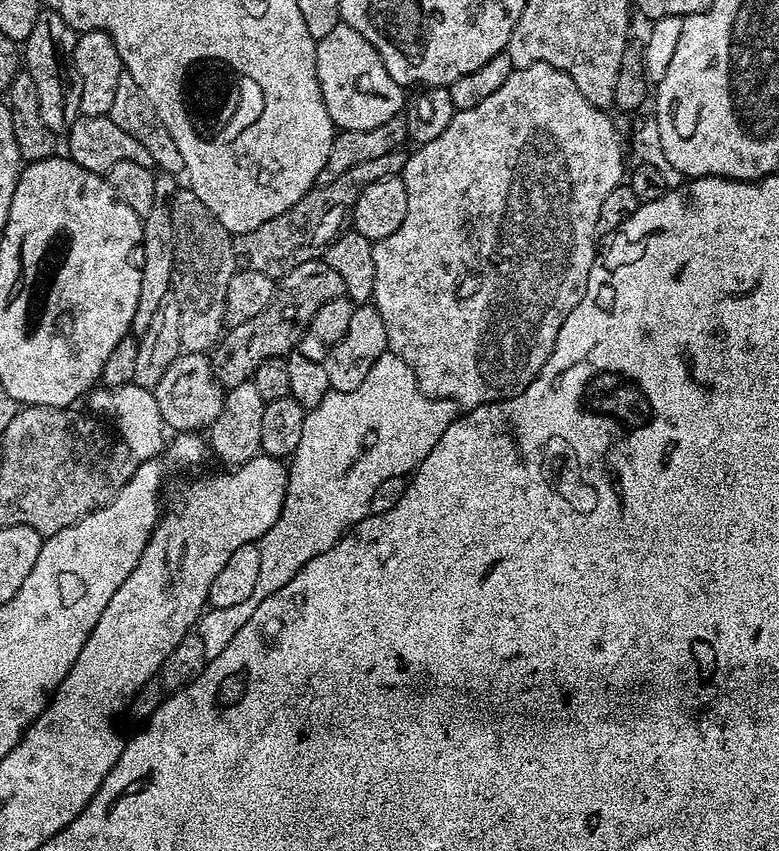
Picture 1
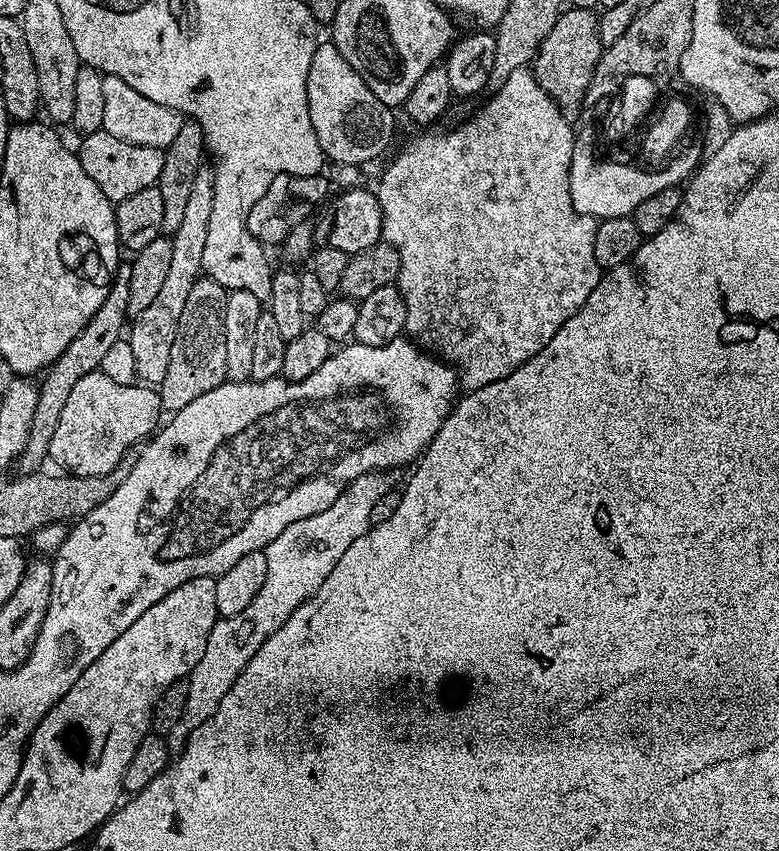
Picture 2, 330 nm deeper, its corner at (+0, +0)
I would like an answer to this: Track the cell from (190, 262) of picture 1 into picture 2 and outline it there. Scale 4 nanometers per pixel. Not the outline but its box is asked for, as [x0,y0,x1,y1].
[158,278,229,414]

